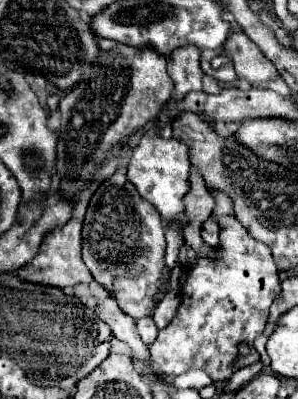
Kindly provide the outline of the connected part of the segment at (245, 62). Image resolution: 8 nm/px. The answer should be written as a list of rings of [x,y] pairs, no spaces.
[[[231,31],[231,37],[227,37],[223,45],[223,55],[233,61],[237,75],[249,83],[263,83],[277,77],[271,61],[267,61],[259,47],[241,31]]]

